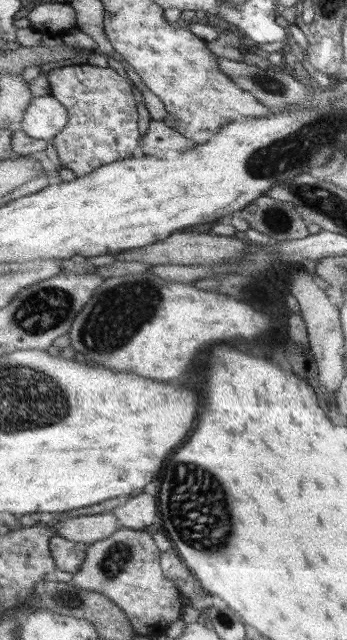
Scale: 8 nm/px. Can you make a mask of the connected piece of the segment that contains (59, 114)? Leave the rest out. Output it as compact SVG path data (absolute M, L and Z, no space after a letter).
M51 93L33 98L18 128L33 139L51 141L70 122L70 111Z

